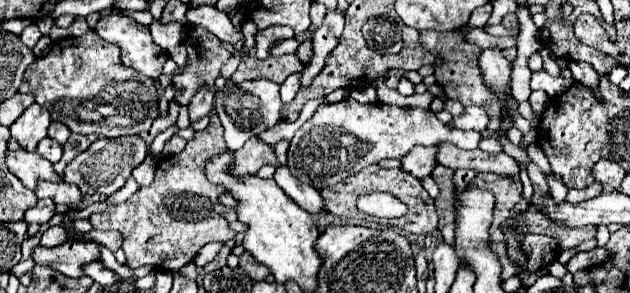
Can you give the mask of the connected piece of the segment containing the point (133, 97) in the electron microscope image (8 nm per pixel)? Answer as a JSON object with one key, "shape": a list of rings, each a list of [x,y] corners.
{"shape":[[[93,31],[81,37],[55,41],[45,57],[35,59],[27,67],[19,91],[31,91],[35,101],[49,111],[53,121],[59,121],[81,135],[137,135],[149,131],[153,119],[159,117],[159,91],[153,85],[153,79],[125,67],[119,59],[119,47],[103,41]]]}

